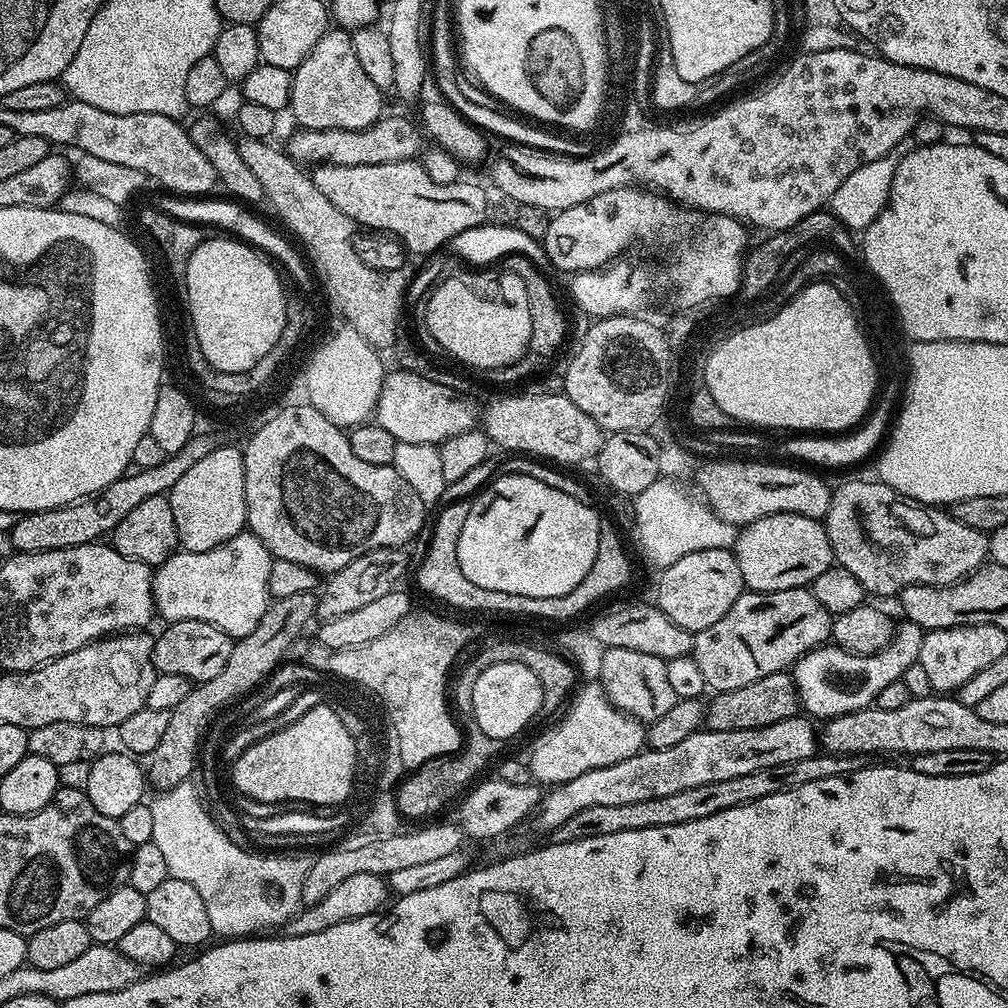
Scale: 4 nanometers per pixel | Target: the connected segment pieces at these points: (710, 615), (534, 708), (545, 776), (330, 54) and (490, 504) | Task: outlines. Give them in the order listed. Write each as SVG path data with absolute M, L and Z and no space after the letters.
M732 548L694 550L694 554L686 554L663 569L659 576L654 597L656 607L664 611L670 622L678 622L678 626L693 634L706 630L706 626L714 626L746 590Z
M498 662L490 666L490 670L482 670L478 674L478 680L473 690L473 712L471 719L476 720L483 733L488 734L492 741L508 740L511 736L516 736L532 719L536 720L540 715L540 707L543 700L543 688L539 684L534 670L529 670L527 666L519 665L518 662Z
M592 682L578 692L571 697L563 713L565 716L533 742L532 753L526 756L533 781L541 785L565 784L570 782L570 778L578 778L578 774L586 774L602 766L614 766L614 762L622 762L645 747L645 725L616 709L599 683Z
M329 27L314 50L292 72L290 113L300 128L310 130L362 130L381 119L385 93L362 70L354 54L352 32Z
M516 470L509 476L500 476L493 484L488 484L476 497L471 497L468 512L464 515L464 529L458 537L458 566L462 566L462 574L474 582L474 586L482 586L485 590L502 590L502 594L518 594L526 598L558 598L562 594L570 594L590 568L594 566L594 558L598 558L598 538L602 517L591 508L591 503L574 498L570 494L562 494L562 490L554 490L546 482L538 482L538 478L530 478L523 470Z

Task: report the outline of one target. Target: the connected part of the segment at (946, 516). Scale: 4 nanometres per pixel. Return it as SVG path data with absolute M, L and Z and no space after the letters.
M875 479L872 480L848 480L845 484L835 485L835 487L832 488L832 501L828 507L828 513L825 514L822 521L826 534L830 538L830 546L832 547L835 563L841 568L850 570L850 574L854 574L854 578L858 578L858 582L862 582L865 593L872 595L873 592L876 596L892 596L892 598L896 598L899 597L903 588L909 588L915 584L921 584L922 586L938 586L939 588L944 587L946 584L957 584L958 581L969 576L971 572L976 571L981 564L989 559L988 536L985 535L985 533L979 532L978 530L970 530L970 526L958 522L947 511L933 511L931 507L905 500L890 486L881 484Z

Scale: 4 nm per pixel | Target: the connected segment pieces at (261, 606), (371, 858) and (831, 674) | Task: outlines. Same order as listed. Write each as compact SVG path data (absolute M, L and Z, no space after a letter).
M248 530L240 532L224 544L214 546L214 550L201 552L177 550L173 556L166 558L166 562L158 565L152 578L152 597L156 603L159 619L164 619L164 622L183 620L210 622L233 638L250 634L250 630L258 626L262 614L266 614L270 603L268 583L273 559L272 553L266 550L262 541Z
M428 822L420 828L417 832L401 831L395 836L390 836L381 841L373 841L372 844L368 844L365 841L359 839L348 838L345 844L340 844L329 847L327 850L319 853L320 857L315 857L312 860L310 870L306 870L306 882L302 882L302 898L300 899L301 905L307 906L314 902L322 902L322 898L326 898L326 894L330 894L330 890L334 890L334 886L339 886L343 880L352 877L354 874L378 874L382 877L387 877L389 872L394 870L403 870L409 866L415 866L422 862L431 862L437 858L442 858L445 854L454 854L461 851L462 842L465 843L466 837L459 827L455 823L452 824L432 824L436 822Z
M904 622L889 644L875 656L854 654L835 646L821 646L801 656L791 669L801 709L812 718L831 718L875 705L879 692L890 686L890 682L904 679L907 668L919 661L924 634L925 629Z

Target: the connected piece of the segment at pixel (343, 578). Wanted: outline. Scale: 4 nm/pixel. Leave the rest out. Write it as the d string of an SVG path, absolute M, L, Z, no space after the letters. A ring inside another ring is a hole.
M379 548L362 554L362 558L354 558L342 570L331 573L323 581L316 602L316 616L321 621L342 618L342 614L351 614L369 602L382 598L382 594L390 594L396 584L404 576L408 568L408 556L404 548Z

